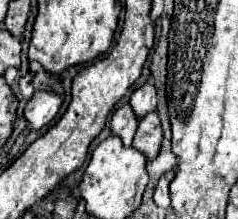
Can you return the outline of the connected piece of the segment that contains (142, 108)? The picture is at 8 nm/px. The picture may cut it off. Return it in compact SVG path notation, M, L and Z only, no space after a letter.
M145 83L141 87L137 87L131 95L131 107L135 109L137 117L145 117L147 113L155 111L157 107L157 89L153 83Z

